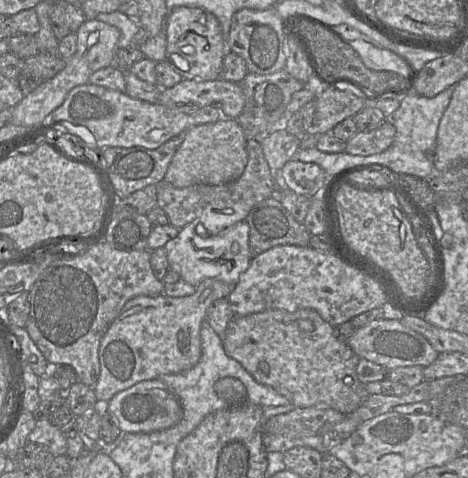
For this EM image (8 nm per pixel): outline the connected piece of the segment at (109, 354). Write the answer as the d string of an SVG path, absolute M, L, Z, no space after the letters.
M207 278L197 287L194 294L185 297L137 296L130 299L104 334L99 348L100 375L94 387L96 398L107 403L115 394L134 384L158 379L164 374L177 374L194 367L202 355L201 326L207 320L209 306L220 298L228 298L235 285L216 278Z

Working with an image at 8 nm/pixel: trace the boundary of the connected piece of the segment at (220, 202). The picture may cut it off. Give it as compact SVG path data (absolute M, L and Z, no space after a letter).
M247 140L246 149L248 161L243 174L235 181L222 185L194 184L184 188L177 188L168 181L162 180L157 186L157 203L168 215L170 224L182 229L195 219L199 219L207 230L207 235L217 235L234 224L244 221L251 209L259 202L272 195L276 195L274 171L272 171L262 152L259 140Z

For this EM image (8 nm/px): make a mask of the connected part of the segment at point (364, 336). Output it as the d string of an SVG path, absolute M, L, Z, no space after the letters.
M374 320L358 328L347 344L357 356L382 365L387 370L403 366L426 367L439 355L425 337L404 326L399 320Z

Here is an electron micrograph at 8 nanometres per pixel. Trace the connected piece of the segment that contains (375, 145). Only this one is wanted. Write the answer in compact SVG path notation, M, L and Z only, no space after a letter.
M389 121L369 132L357 131L345 142L345 153L358 156L369 156L386 150L394 141L396 129Z

